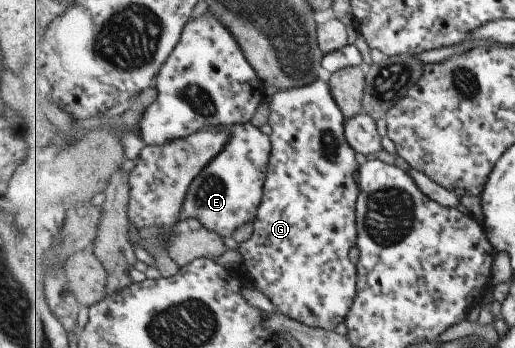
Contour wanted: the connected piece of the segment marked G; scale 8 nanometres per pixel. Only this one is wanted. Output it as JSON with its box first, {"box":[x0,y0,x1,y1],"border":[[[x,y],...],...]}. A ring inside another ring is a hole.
{"box":[239,79,360,330],"border":[[[319,79],[314,81],[313,85],[305,87],[297,87],[297,89],[287,89],[287,91],[278,91],[272,96],[269,102],[268,123],[272,128],[270,137],[272,138],[272,159],[269,162],[268,176],[265,180],[264,199],[261,202],[259,212],[254,221],[254,232],[251,239],[239,246],[239,252],[243,257],[243,270],[250,276],[251,283],[257,290],[265,295],[269,301],[275,306],[277,311],[283,315],[307,325],[312,328],[323,328],[333,330],[340,323],[346,323],[349,311],[353,307],[356,299],[356,285],[358,280],[358,267],[355,257],[357,247],[357,236],[360,235],[359,230],[355,227],[355,207],[357,207],[357,195],[359,195],[359,187],[355,181],[355,171],[359,169],[357,163],[356,150],[348,142],[346,136],[346,118],[340,105],[333,97],[332,89],[329,82]]]}

